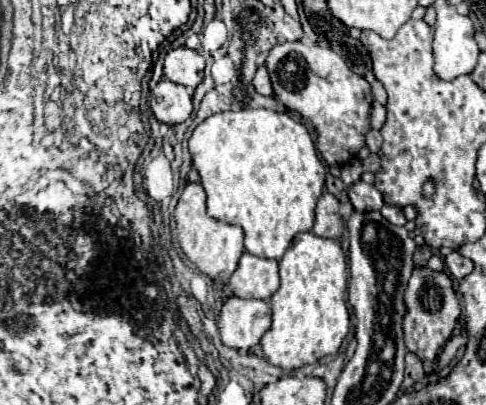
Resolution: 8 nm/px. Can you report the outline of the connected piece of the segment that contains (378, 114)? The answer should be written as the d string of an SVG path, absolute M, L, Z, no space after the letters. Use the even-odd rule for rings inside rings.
M374 101L371 110L370 124L373 129L380 130L386 120L386 109L385 106L379 102ZM384 108L384 109L380 109Z

